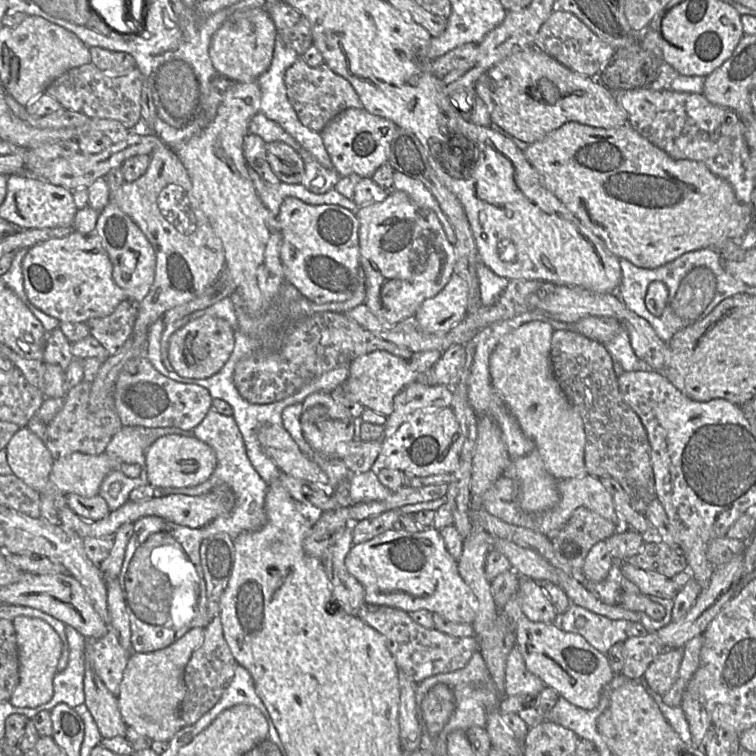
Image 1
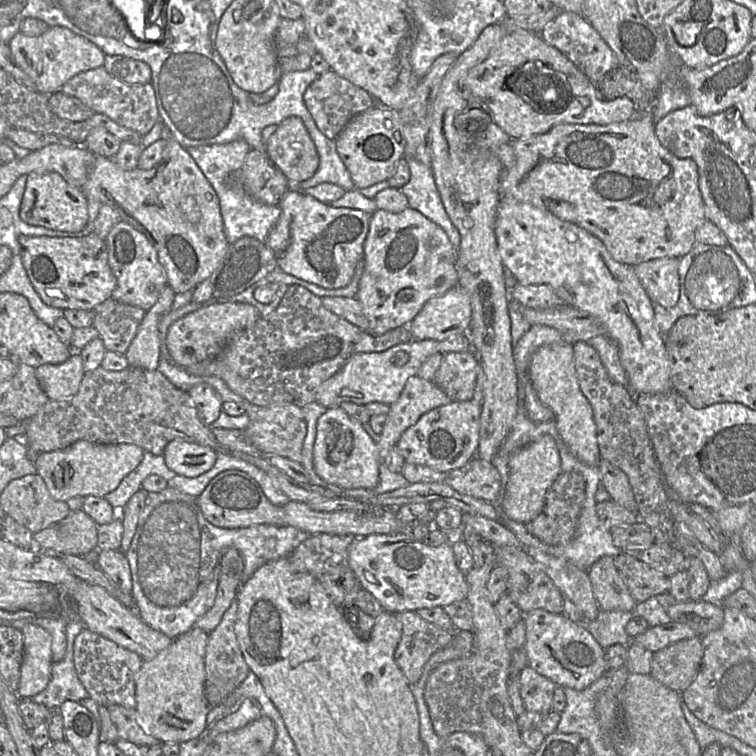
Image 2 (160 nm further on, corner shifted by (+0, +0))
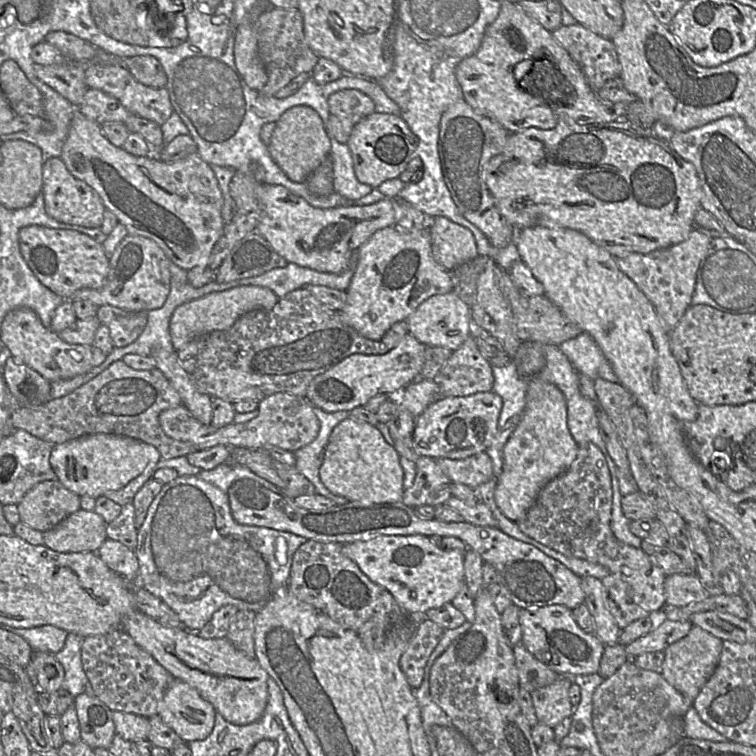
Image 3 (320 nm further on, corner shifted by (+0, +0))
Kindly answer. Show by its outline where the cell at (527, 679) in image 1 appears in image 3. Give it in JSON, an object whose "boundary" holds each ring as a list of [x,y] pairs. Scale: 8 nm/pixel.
{"boundary":[[[559,675],[552,684],[530,692],[538,721],[553,729],[574,711],[568,694],[570,677]]]}

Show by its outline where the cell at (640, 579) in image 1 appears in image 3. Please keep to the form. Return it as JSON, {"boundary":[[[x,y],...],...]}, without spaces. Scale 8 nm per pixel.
{"boundary":[[[581,443],[570,467],[539,491],[518,526],[527,536],[568,557],[606,567],[628,584],[635,603],[650,613],[660,613],[667,605],[666,575],[640,547],[628,545],[614,536],[610,527],[612,498],[612,478],[603,453],[593,443]]]}

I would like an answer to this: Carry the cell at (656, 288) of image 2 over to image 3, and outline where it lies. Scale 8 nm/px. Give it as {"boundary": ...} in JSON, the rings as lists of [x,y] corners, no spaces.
{"boundary":[[[693,229],[688,238],[667,248],[647,254],[629,253],[616,259],[619,269],[627,275],[650,300],[665,327],[670,331],[691,306],[699,265],[711,245],[712,238]]]}

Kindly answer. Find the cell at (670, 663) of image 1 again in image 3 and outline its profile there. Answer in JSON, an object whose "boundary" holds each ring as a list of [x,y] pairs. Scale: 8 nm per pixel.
{"boundary":[[[693,625],[685,637],[664,650],[664,661],[660,673],[669,684],[689,701],[693,702],[715,671],[719,662],[722,645],[723,640]]]}

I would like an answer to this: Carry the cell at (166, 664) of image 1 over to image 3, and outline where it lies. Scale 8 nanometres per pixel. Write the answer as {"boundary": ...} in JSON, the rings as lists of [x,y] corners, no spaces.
{"boundary":[[[174,679],[159,702],[157,716],[188,744],[211,734],[216,710],[196,689]]]}

